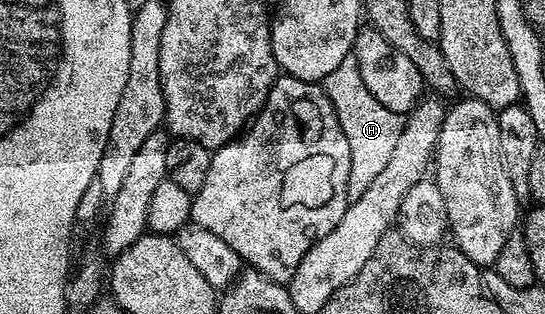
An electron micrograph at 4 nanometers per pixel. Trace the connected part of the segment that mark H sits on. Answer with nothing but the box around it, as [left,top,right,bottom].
[322,56,404,199]

